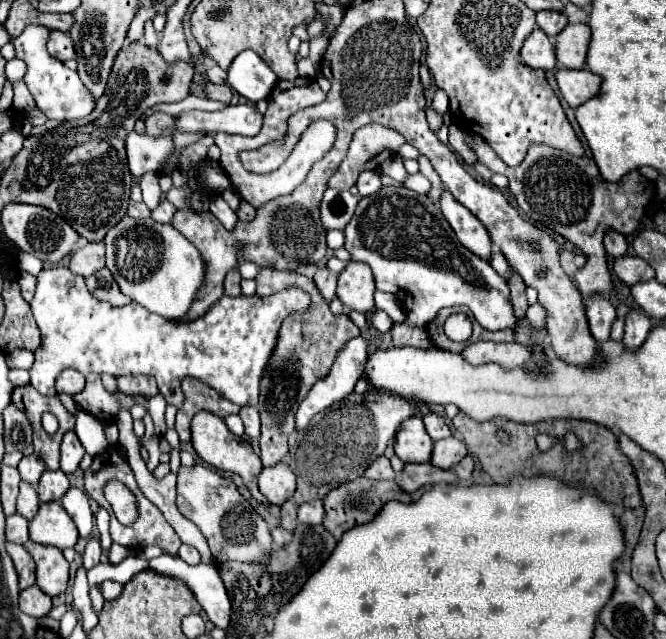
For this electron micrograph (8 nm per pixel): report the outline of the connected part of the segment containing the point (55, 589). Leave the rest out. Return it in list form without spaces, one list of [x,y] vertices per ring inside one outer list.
[[[26,541],[24,547],[36,561],[36,583],[38,587],[50,595],[58,597],[68,587],[68,561],[64,559],[62,551],[56,547],[46,547],[34,541]]]

